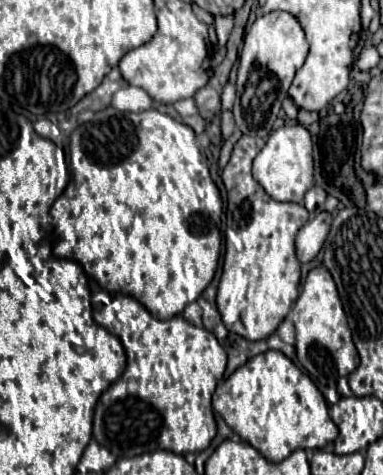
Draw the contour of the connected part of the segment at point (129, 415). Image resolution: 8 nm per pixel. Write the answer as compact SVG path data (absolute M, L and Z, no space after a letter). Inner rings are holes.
M113 294L109 302L101 300L101 296L93 296L91 304L93 320L109 334L117 336L127 352L125 372L101 394L97 402L93 418L93 438L117 458L133 458L153 450L171 450L177 454L205 450L217 434L211 396L217 382L223 378L227 364L227 354L217 338L209 330L193 326L183 316L159 320L151 316L135 298L125 294Z

